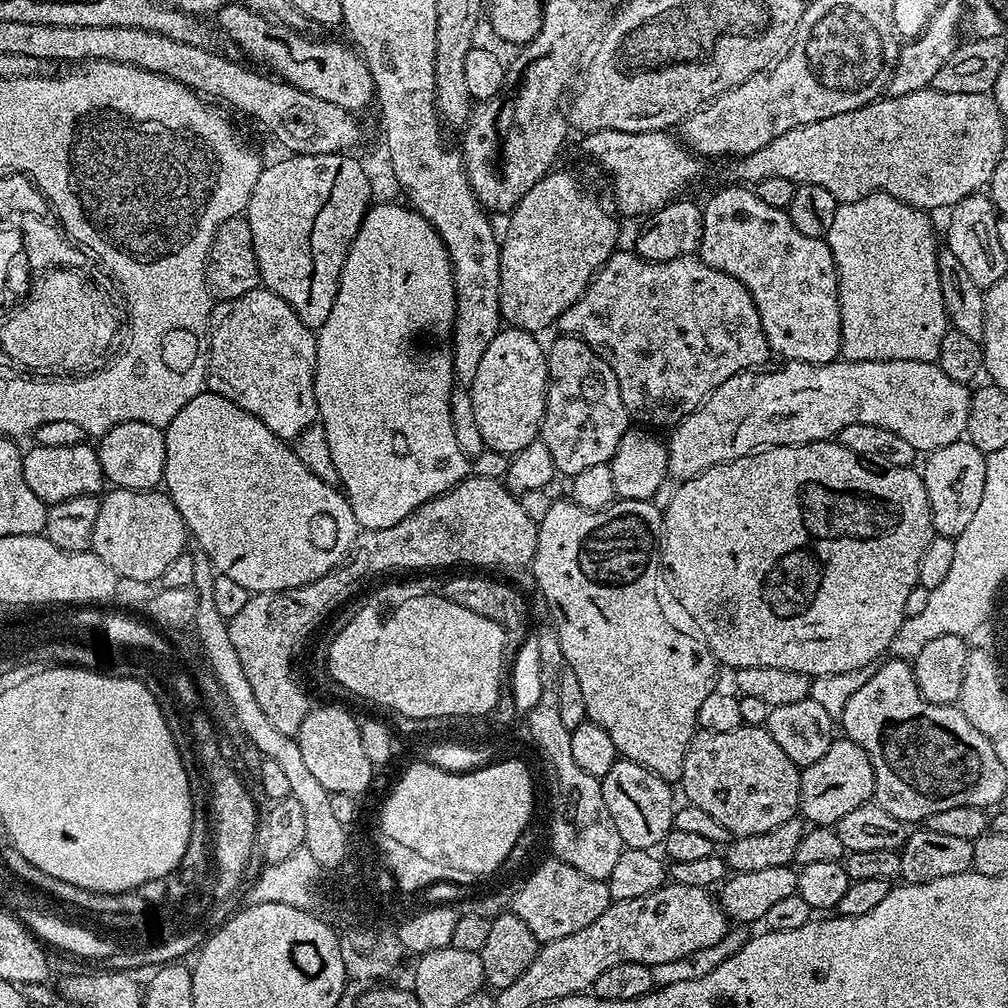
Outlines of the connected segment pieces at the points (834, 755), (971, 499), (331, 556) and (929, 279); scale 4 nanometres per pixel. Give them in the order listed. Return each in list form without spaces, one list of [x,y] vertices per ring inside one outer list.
[[[847,738],[833,739],[830,750],[800,773],[799,815],[812,826],[834,826],[850,810],[869,803],[876,791],[874,766],[862,746]]]
[[[959,440],[929,453],[925,460],[922,475],[931,506],[932,529],[937,535],[956,539],[971,523],[982,500],[987,457],[972,443]]]
[[[207,390],[199,392],[194,398],[190,398],[190,402],[186,402],[186,406],[182,406],[182,410],[178,410],[178,414],[174,414],[172,421],[164,428],[164,437],[166,438],[166,466],[162,481],[163,491],[167,492],[168,497],[174,502],[178,514],[182,514],[185,529],[190,533],[191,539],[192,536],[196,539],[195,543],[198,547],[209,556],[215,571],[221,576],[238,582],[238,586],[245,588],[249,594],[281,592],[287,588],[297,588],[314,582],[326,575],[330,569],[335,568],[350,550],[358,525],[354,518],[354,510],[350,510],[350,502],[345,498],[343,491],[339,487],[322,482],[322,478],[310,474],[310,470],[306,470],[306,466],[298,462],[295,451],[285,441],[280,440],[270,430],[266,430],[266,426],[262,426],[262,422],[258,422],[254,414],[230,402],[230,398],[222,398],[217,392]]]
[[[871,192],[866,198],[858,198],[858,202],[840,204],[834,214],[834,223],[826,237],[832,257],[836,263],[836,277],[840,279],[836,287],[836,296],[840,300],[840,356],[846,360],[917,360],[931,364],[939,358],[942,338],[950,325],[948,323],[948,311],[942,302],[942,282],[938,274],[938,258],[936,257],[938,245],[936,245],[936,232],[932,224],[927,220],[925,213],[919,208],[912,208],[904,204],[898,198],[894,198],[885,192]]]

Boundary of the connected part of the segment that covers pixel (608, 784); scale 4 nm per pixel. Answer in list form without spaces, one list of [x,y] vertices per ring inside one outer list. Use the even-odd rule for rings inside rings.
[[[618,758],[606,774],[599,777],[600,793],[606,810],[620,835],[621,845],[629,848],[655,849],[674,827],[674,803],[669,781],[638,766],[638,762]]]

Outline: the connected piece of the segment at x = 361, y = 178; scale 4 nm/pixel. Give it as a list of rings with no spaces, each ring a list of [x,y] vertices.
[[[335,152],[334,154],[314,154],[313,156],[297,156],[295,154],[285,155],[285,160],[280,160],[277,164],[272,164],[269,166],[261,167],[260,169],[260,177],[258,178],[258,182],[254,182],[254,194],[250,194],[250,202],[248,203],[248,207],[246,209],[246,219],[248,225],[250,226],[250,234],[254,238],[254,254],[258,258],[258,270],[260,271],[260,283],[265,288],[269,288],[271,292],[274,294],[278,294],[278,298],[282,298],[282,302],[286,302],[290,306],[290,310],[294,310],[294,314],[298,314],[298,318],[303,322],[308,328],[313,330],[318,330],[324,325],[326,322],[326,318],[330,318],[330,310],[334,310],[334,298],[338,294],[338,286],[340,285],[340,275],[342,274],[342,266],[346,262],[346,254],[350,250],[350,246],[352,245],[352,239],[356,237],[358,234],[358,230],[360,229],[360,223],[364,221],[364,215],[368,213],[368,209],[370,205],[373,203],[374,197],[372,197],[372,184],[368,181],[368,172],[363,168],[362,165],[359,164],[358,161],[352,157],[352,154],[345,154],[342,152]]]

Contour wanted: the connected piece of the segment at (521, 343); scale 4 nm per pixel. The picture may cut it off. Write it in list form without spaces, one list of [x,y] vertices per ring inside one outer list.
[[[511,326],[501,327],[500,333],[486,346],[474,382],[470,386],[474,422],[478,424],[478,434],[482,434],[485,449],[496,454],[515,454],[536,441],[540,434],[540,423],[544,417],[544,399],[548,389],[548,358],[545,349],[535,335]]]

